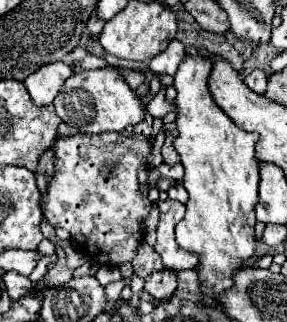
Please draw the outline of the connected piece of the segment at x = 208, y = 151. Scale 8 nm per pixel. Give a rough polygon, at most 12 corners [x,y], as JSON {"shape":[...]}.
{"shape":[[213,62],[175,72],[181,248],[215,298],[255,256],[259,162],[213,102]]}

